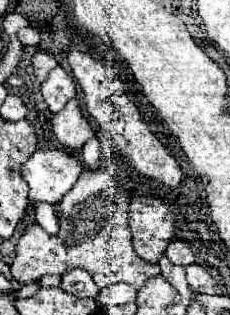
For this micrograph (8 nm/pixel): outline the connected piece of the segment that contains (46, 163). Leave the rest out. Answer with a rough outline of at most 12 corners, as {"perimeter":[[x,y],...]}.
{"perimeter":[[38,149],[20,167],[28,201],[56,205],[78,181],[78,159]]}

